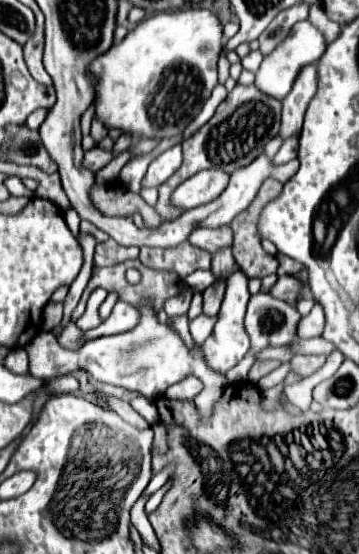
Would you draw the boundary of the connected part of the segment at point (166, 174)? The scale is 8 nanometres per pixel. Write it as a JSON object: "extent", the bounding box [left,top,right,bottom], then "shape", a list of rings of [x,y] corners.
{"extent":[143,145,181,187],"shape":[[[175,145],[155,157],[147,169],[147,175],[143,177],[143,187],[159,187],[163,181],[167,181],[181,165],[181,145]]]}

